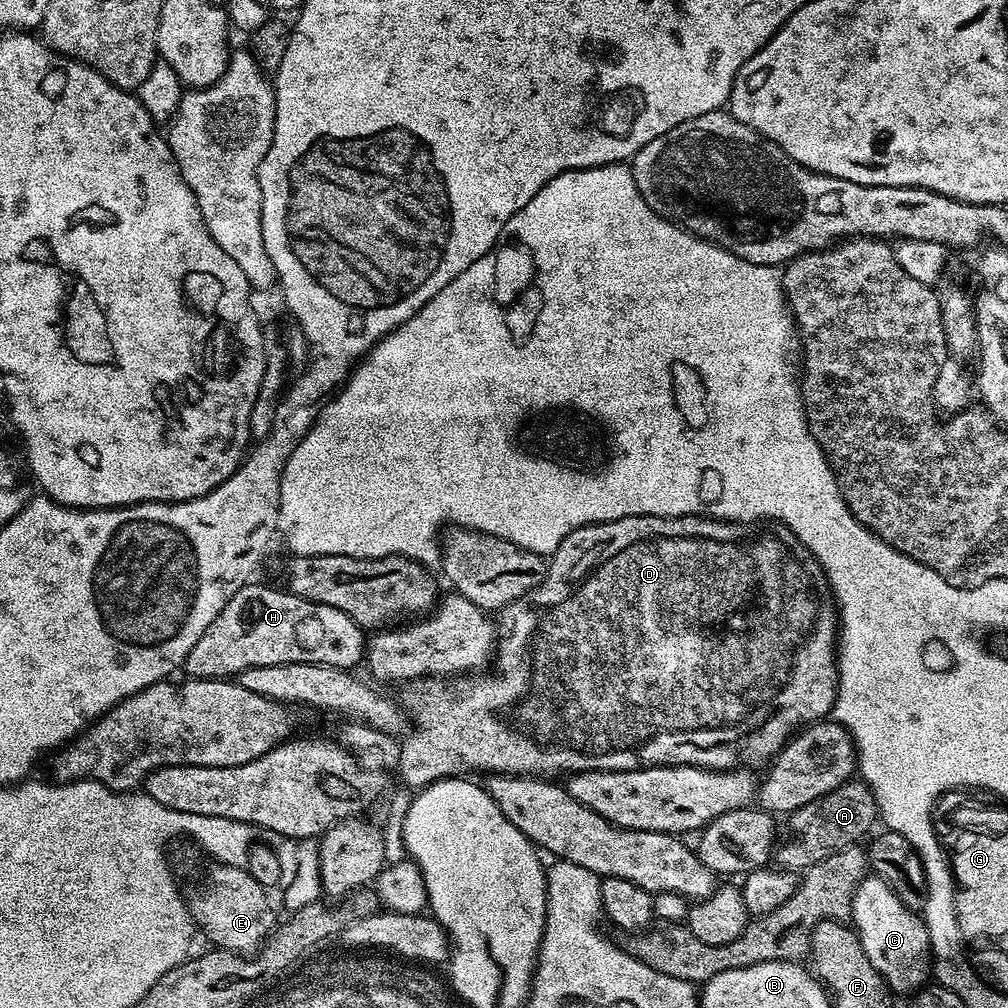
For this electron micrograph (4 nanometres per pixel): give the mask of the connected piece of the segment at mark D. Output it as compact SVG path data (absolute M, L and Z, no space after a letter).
M631 516L631 517L630 517L630 518L618 518L618 519L617 519L617 520L608 520L608 521L607 521L607 522L606 522L606 523L605 523L605 524L588 524L588 525L587 525L587 526L586 526L586 527L584 527L584 528L579 528L579 529L578 529L578 530L574 530L574 531L573 531L573 532L572 532L572 533L571 533L571 534L570 534L570 535L568 535L568 536L567 536L567 538L566 538L566 539L564 539L564 541L562 541L562 543L561 543L561 544L559 544L559 545L558 545L558 546L557 546L557 547L556 547L556 549L554 549L554 551L553 551L553 552L552 552L552 553L551 553L551 556L550 556L550 559L549 559L549 560L548 560L548 561L547 561L547 565L548 565L548 573L547 573L547 574L546 574L546 578L545 578L545 579L544 579L544 581L543 581L543 582L542 582L542 583L540 583L540 585L539 585L539 586L537 586L537 587L536 587L536 588L535 588L535 589L534 589L534 590L530 590L530 591L529 591L529 592L528 592L528 593L527 593L527 594L525 594L525 596L523 596L523 597L522 597L522 598L518 598L518 599L517 599L517 600L515 600L515 601L514 601L514 602L510 602L510 603L509 603L509 604L507 604L507 605L506 605L506 607L505 607L505 608L501 608L501 609L499 609L499 612L498 612L498 615L497 615L497 616L500 616L500 617L498 617L498 618L497 618L497 617L495 617L495 620L494 620L494 623L495 623L495 625L496 625L496 627L497 627L497 629L498 629L498 643L497 643L497 646L496 646L496 651L495 651L495 653L494 653L494 668L495 668L495 664L496 664L496 672L492 672L492 671L493 671L493 670L488 670L488 671L485 671L485 672L484 672L484 673L483 673L483 674L472 674L472 675L469 675L469 676L468 676L468 677L467 677L467 678L464 678L464 679L461 679L461 680L460 680L460 681L459 681L459 682L456 682L456 683L460 683L460 682L461 682L461 684L456 684L456 685L454 685L454 686L453 686L453 688L452 688L452 689L450 689L450 688L443 688L443 686L442 686L442 685L440 685L440 684L443 684L443 683L441 683L441 681L440 681L440 680L439 680L439 679L436 679L436 678L432 678L432 679L428 679L428 678L421 678L421 679L419 679L419 680L409 680L409 681L407 681L407 683L405 683L405 684L404 684L404 685L403 685L403 687L401 687L401 688L404 688L404 689L402 689L402 690L401 690L401 692L400 692L400 696L401 696L401 697L400 697L400 696L399 696L399 699L400 699L400 700L401 700L401 701L402 701L402 708L403 708L403 711L404 711L404 712L405 712L405 713L406 713L406 716L407 716L407 719L408 719L408 716L409 716L409 718L410 718L410 719L412 719L412 724L413 724L413 726L414 726L414 727L416 727L416 729L414 729L414 730L413 730L413 732L412 732L412 733L410 733L410 734L409 734L409 736L408 736L408 737L406 737L406 736L407 736L407 735L405 735L405 736L404 736L404 737L403 737L403 739L401 739L401 740L400 740L400 763L399 763L399 765L398 765L398 773L399 773L399 772L400 772L400 780L401 780L401 782L402 782L402 783L400 783L400 784L401 784L401 785L403 785L403 787L404 787L404 788L405 788L405 789L408 789L408 790L419 790L419 789L422 789L422 788L424 788L424 787L426 787L426 786L427 786L427 784L432 784L432 783L434 783L434 782L435 782L435 781L436 781L436 780L446 780L446 779L449 779L449 778L460 778L460 777L463 777L463 776L464 776L464 775L465 775L465 774L476 774L476 773L472 773L472 772L484 772L484 773L483 773L483 774L507 774L507 775L509 775L509 776L518 776L518 775L521 775L521 776L531 776L531 777L536 777L536 778L540 778L540 777L543 777L543 776L544 776L544 775L545 775L545 774L552 774L552 773L548 773L548 772L564 772L564 773L563 773L563 774L575 774L575 773L578 773L578 772L625 772L625 771L626 771L626 770L638 770L638 769L639 769L639 768L654 768L654 767L656 767L656 765L658 765L658 764L693 764L693 766L694 766L694 767L695 767L695 768L711 768L711 769L713 769L713 770L732 770L732 769L735 769L735 768L736 768L736 767L737 767L737 765L739 765L739 764L736 764L736 763L738 763L738 762L739 762L739 760L740 760L740 759L744 759L744 760L749 760L749 762L750 762L750 763L752 763L752 764L760 764L760 763L762 763L762 762L763 762L763 760L765 760L765 762L768 762L768 761L771 761L771 760L772 760L772 759L773 759L773 757L775 757L775 755L776 755L776 753L777 753L777 752L779 752L779 751L780 751L780 749L781 749L781 748L783 748L783 747L784 747L784 745L785 745L785 744L787 744L787 743L788 743L788 741L789 741L789 739L790 739L790 737L791 737L791 736L792 736L792 735L793 735L793 733L795 733L795 732L796 732L796 731L797 731L797 730L800 730L800 729L803 729L803 728L804 728L804 727L805 727L805 726L807 726L807 725L809 725L809 724L811 724L811 723L813 723L813 722L820 722L820 721L823 721L823 720L824 720L824 719L825 719L825 717L827 717L827 716L828 716L828 715L829 715L829 713L831 713L831 710L832 710L832 707L833 707L833 706L834 706L834 702L835 702L835 701L836 701L836 658L837 658L837 655L838 655L838 609L837 609L837 607L836 607L836 605L835 605L835 603L834 603L834 597L833 597L833 595L832 595L832 589L831 589L831 588L829 588L829 586L828 586L828 579L826 579L826 577L824 577L824 570L823 570L823 568L821 568L821 567L820 567L820 564L819 564L819 562L818 562L818 561L817 561L817 560L815 560L815 559L814 559L814 558L813 558L813 556L812 556L812 552L811 552L811 551L810 551L810 549L809 549L809 548L807 548L807 546L805 546L805 545L804 545L804 544L803 544L803 543L802 543L802 542L801 542L801 541L800 541L800 539L799 539L799 538L797 538L797 536L795 536L795 535L794 535L794 534L793 534L793 532L792 532L792 531L791 531L791 530L789 530L789 529L788 529L788 527L786 527L786 526L785 526L785 524L782 524L782 523L779 523L779 522L753 522L753 523L750 523L750 524L737 524L737 523L735 523L735 522L733 522L733 521L731 521L731 520L729 520L729 519L727 519L727 518L713 518L713 517L710 517L710 516Z

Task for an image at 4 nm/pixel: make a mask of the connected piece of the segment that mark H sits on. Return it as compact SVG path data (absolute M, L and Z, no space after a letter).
M249 582L239 588L222 606L218 618L206 626L206 634L194 642L194 650L185 658L182 668L188 671L189 677L198 680L215 680L217 678L236 678L242 670L254 666L278 666L290 662L310 662L325 664L345 670L355 669L355 664L365 659L366 632L342 610L334 606L322 605L318 602L303 600L293 596L287 590L279 592L276 588L267 588L264 584Z

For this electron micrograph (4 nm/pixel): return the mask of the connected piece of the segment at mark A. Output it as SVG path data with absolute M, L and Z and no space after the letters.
M861 780L848 781L789 815L788 838L775 847L773 861L779 869L802 872L838 850L853 847L860 838L865 839L878 817L876 800L867 784Z

